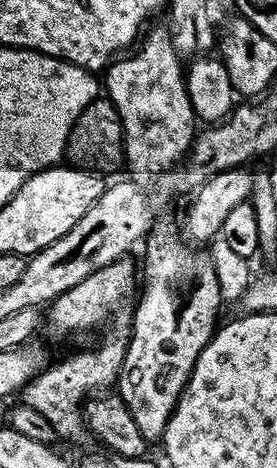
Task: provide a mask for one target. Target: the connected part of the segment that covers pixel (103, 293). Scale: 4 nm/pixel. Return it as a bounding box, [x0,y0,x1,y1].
[23,257,139,442]

